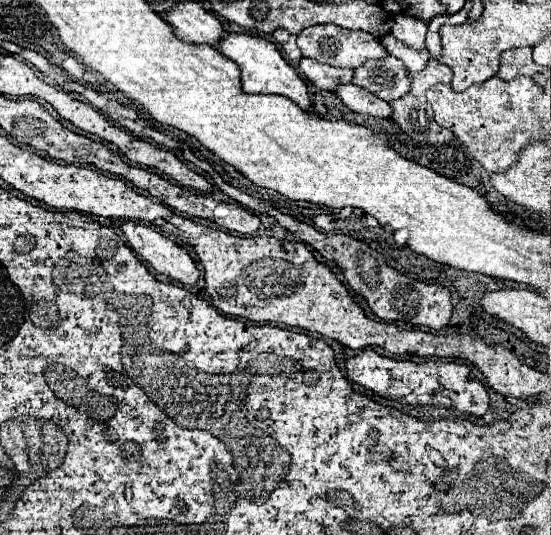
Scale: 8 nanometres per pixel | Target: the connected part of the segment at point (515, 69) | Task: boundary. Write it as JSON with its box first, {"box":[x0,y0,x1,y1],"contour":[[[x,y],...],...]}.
{"box":[497,48,535,80],"contour":[[[531,48],[503,52],[501,68],[497,74],[503,80],[513,80],[515,76],[535,76],[535,62],[531,58]]]}

